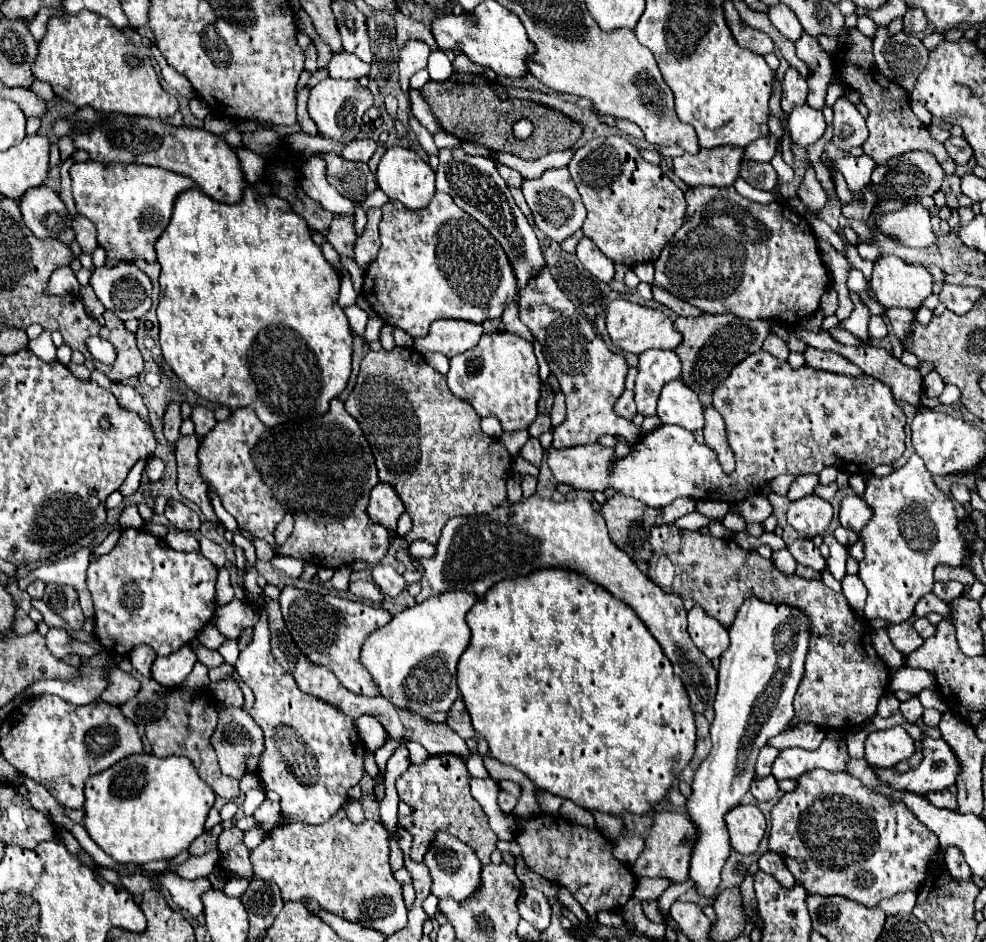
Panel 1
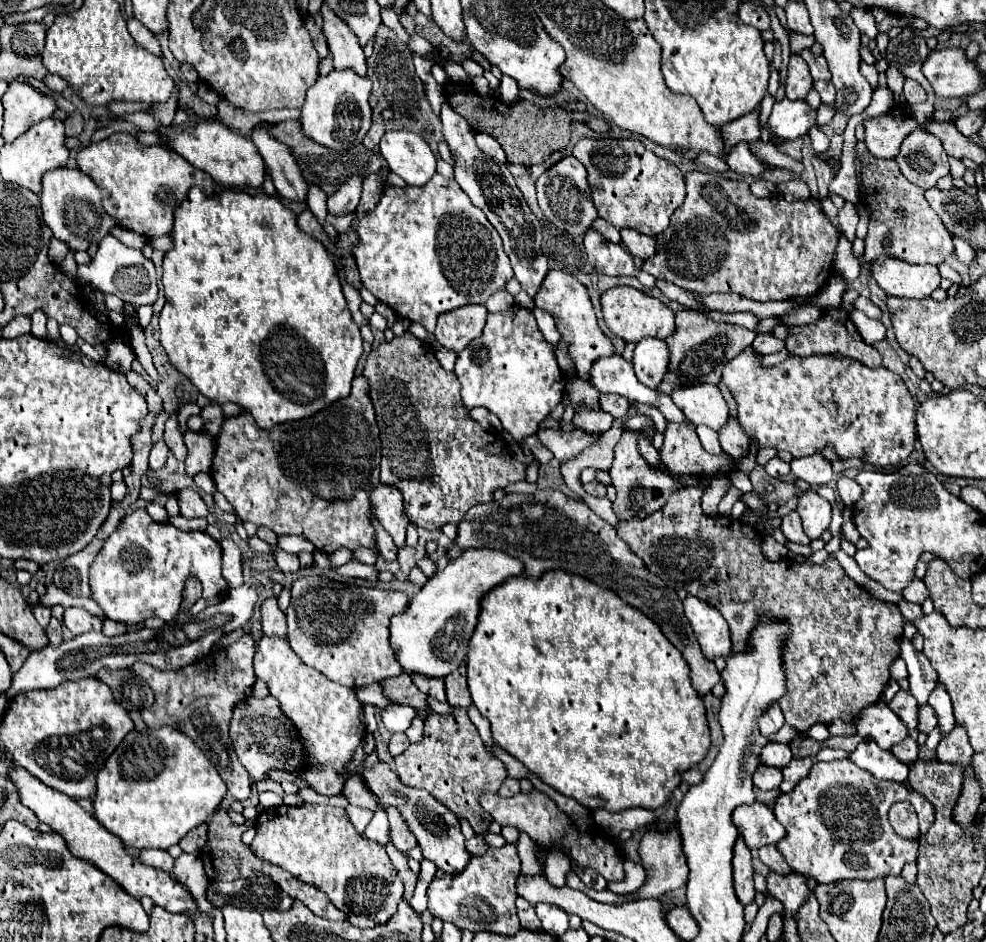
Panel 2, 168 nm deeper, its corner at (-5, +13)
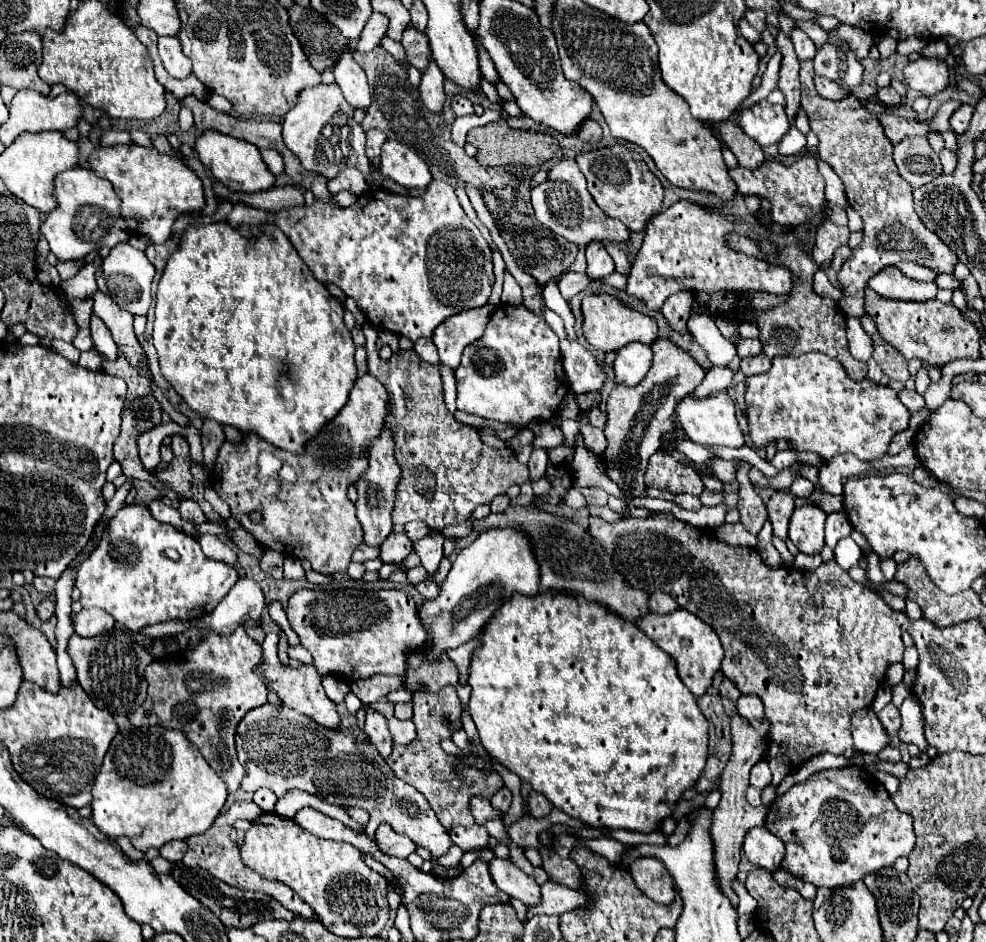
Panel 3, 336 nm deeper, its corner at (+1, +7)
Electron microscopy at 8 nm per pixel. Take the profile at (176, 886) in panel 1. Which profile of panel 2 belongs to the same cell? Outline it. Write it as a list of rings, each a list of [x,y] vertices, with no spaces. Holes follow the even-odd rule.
[[[144,849],[144,851],[140,851],[140,859],[148,867],[158,867],[160,871],[170,871],[170,875],[174,875],[174,857],[170,857],[168,851]]]

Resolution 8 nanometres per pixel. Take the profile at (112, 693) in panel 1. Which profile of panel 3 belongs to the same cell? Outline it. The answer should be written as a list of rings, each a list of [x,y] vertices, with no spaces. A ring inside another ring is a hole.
[[[244,627],[236,629],[228,637],[220,637],[218,633],[204,633],[204,637],[194,645],[192,649],[184,651],[184,659],[174,657],[174,659],[160,659],[152,661],[146,669],[146,681],[148,681],[148,697],[144,705],[140,707],[140,713],[130,715],[130,723],[136,727],[142,725],[164,725],[164,727],[174,727],[182,729],[188,739],[200,749],[200,753],[206,757],[210,767],[224,779],[228,785],[230,793],[236,793],[240,787],[240,781],[244,777],[244,767],[240,765],[234,749],[234,735],[240,719],[254,707],[260,707],[266,703],[268,695],[268,685],[264,685],[264,677],[256,675],[256,665],[262,661],[262,645],[250,639],[244,631]]]

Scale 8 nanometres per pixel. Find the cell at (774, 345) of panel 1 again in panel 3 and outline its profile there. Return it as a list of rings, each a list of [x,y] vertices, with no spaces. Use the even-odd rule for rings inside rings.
[[[756,355],[756,357],[746,357],[740,361],[740,371],[744,375],[758,375],[768,371],[772,365],[772,359],[768,359],[766,355]]]

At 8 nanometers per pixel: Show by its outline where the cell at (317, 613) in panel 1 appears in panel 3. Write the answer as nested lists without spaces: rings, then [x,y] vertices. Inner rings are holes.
[[[300,589],[290,597],[288,621],[314,657],[322,675],[366,679],[372,675],[404,675],[408,653],[426,643],[428,633],[420,625],[414,599],[402,589]]]

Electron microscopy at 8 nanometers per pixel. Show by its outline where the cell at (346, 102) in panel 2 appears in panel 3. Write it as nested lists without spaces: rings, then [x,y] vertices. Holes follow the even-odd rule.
[[[320,83],[316,87],[304,89],[298,99],[300,101],[294,105],[294,109],[290,109],[284,117],[282,137],[286,147],[300,159],[302,167],[326,179],[336,177],[336,173],[340,173],[346,167],[356,167],[366,177],[370,177],[370,161],[364,153],[364,131],[354,121],[354,109],[340,93],[340,87]]]

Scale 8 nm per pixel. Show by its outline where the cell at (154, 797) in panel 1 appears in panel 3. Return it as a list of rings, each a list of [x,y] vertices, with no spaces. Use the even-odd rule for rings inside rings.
[[[132,727],[118,731],[104,757],[100,773],[92,787],[92,819],[96,827],[108,837],[130,837],[138,851],[162,847],[172,839],[188,839],[206,833],[222,811],[228,789],[218,773],[208,765],[202,753],[178,729],[162,727]]]

